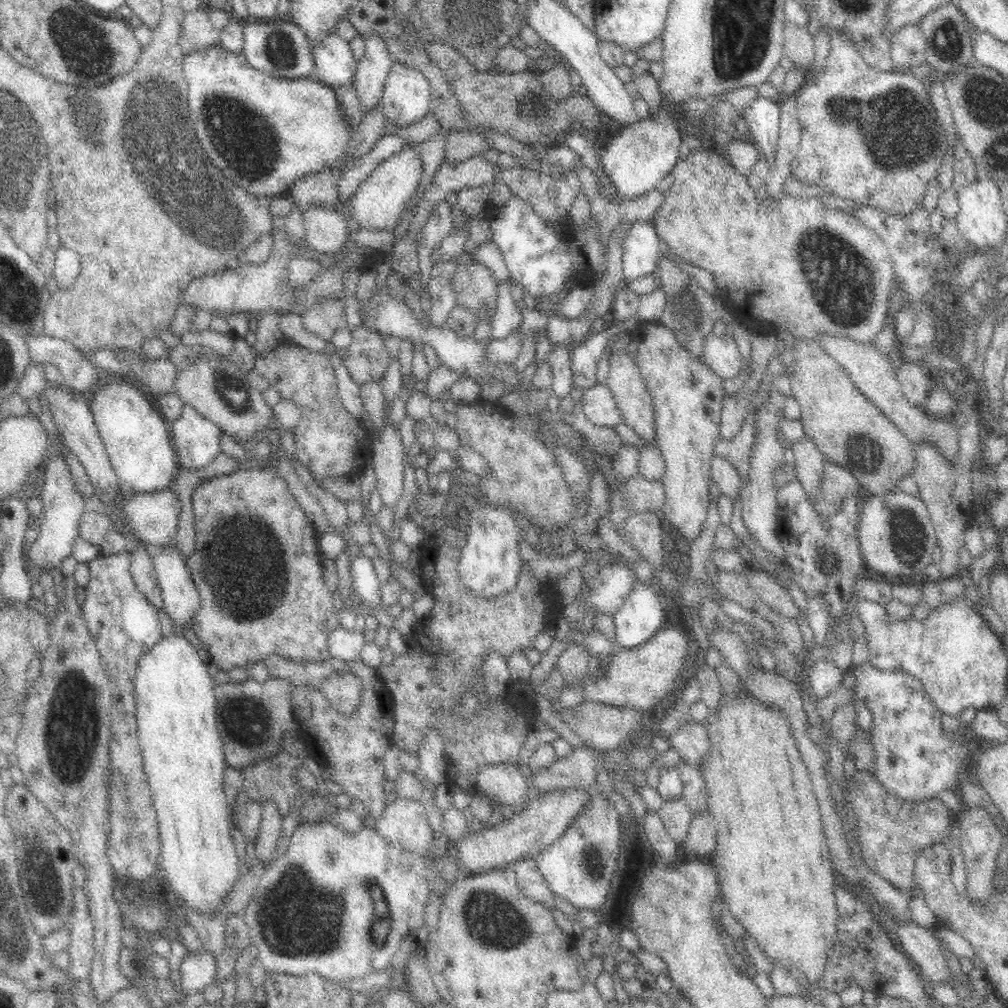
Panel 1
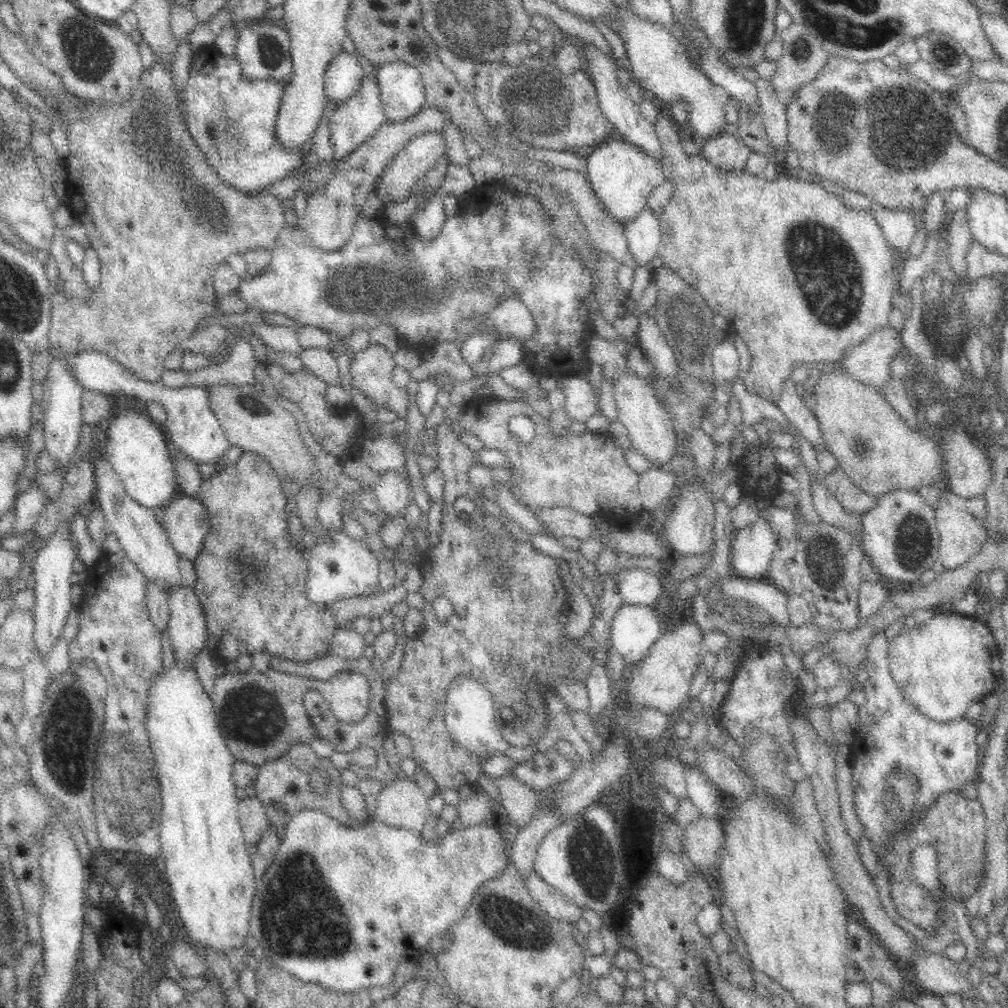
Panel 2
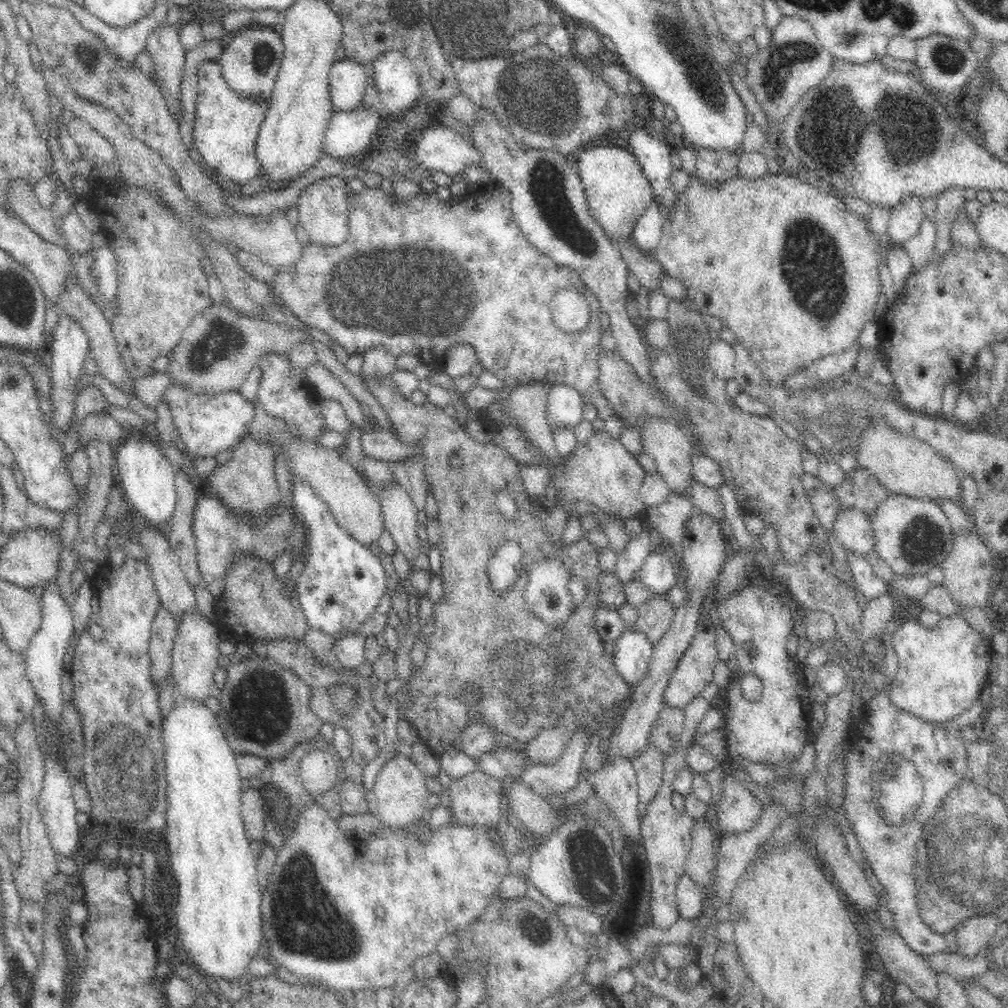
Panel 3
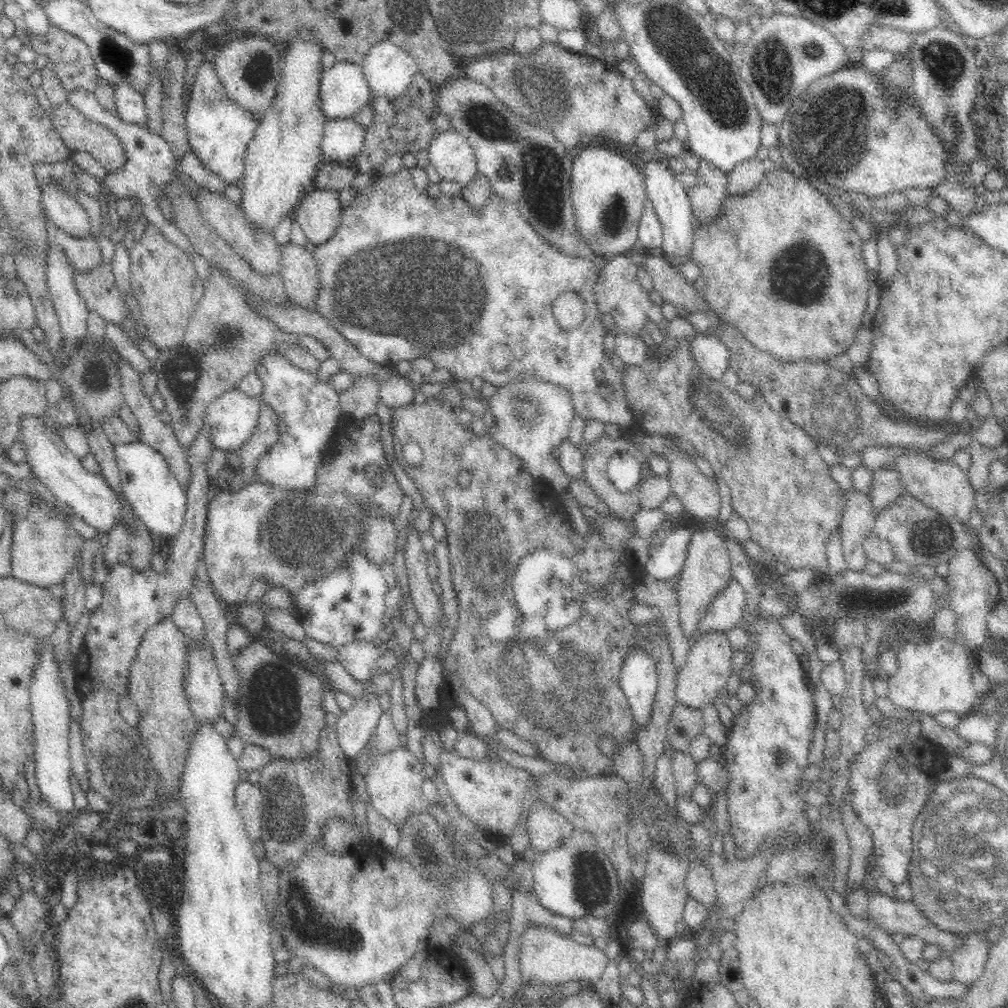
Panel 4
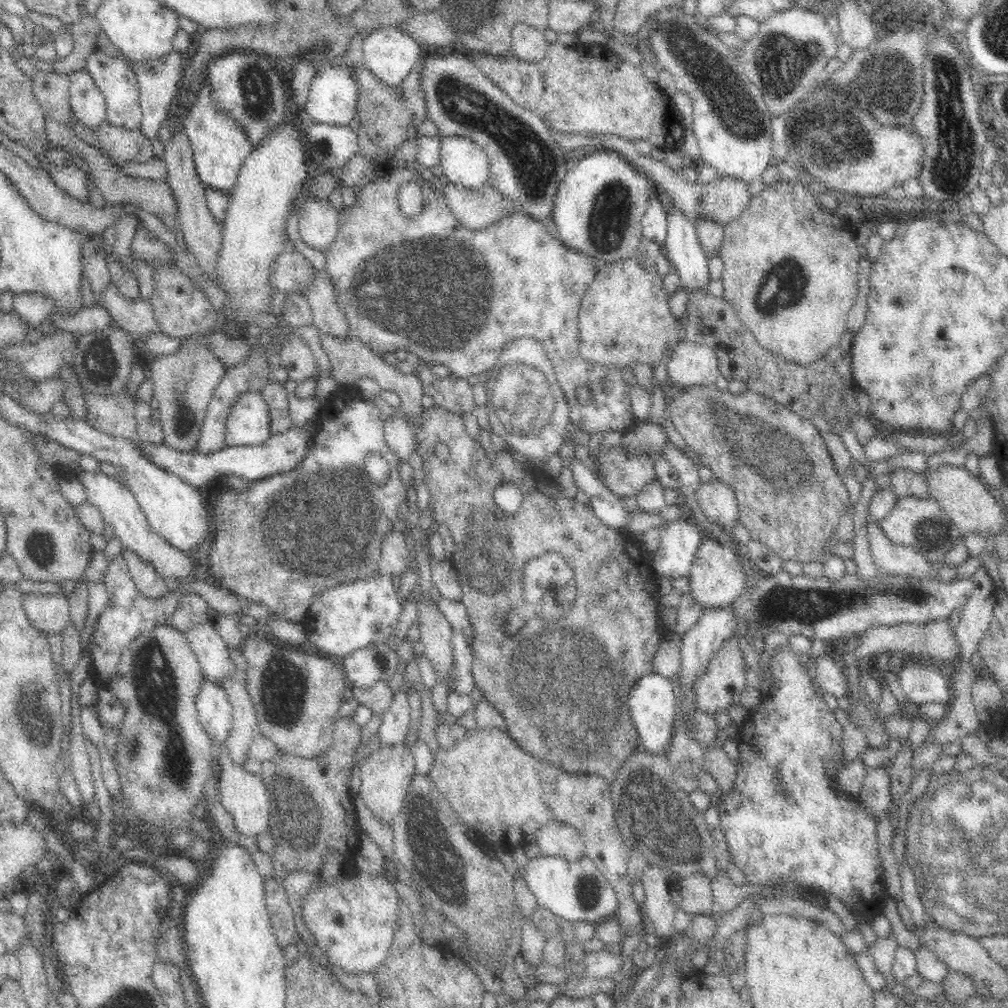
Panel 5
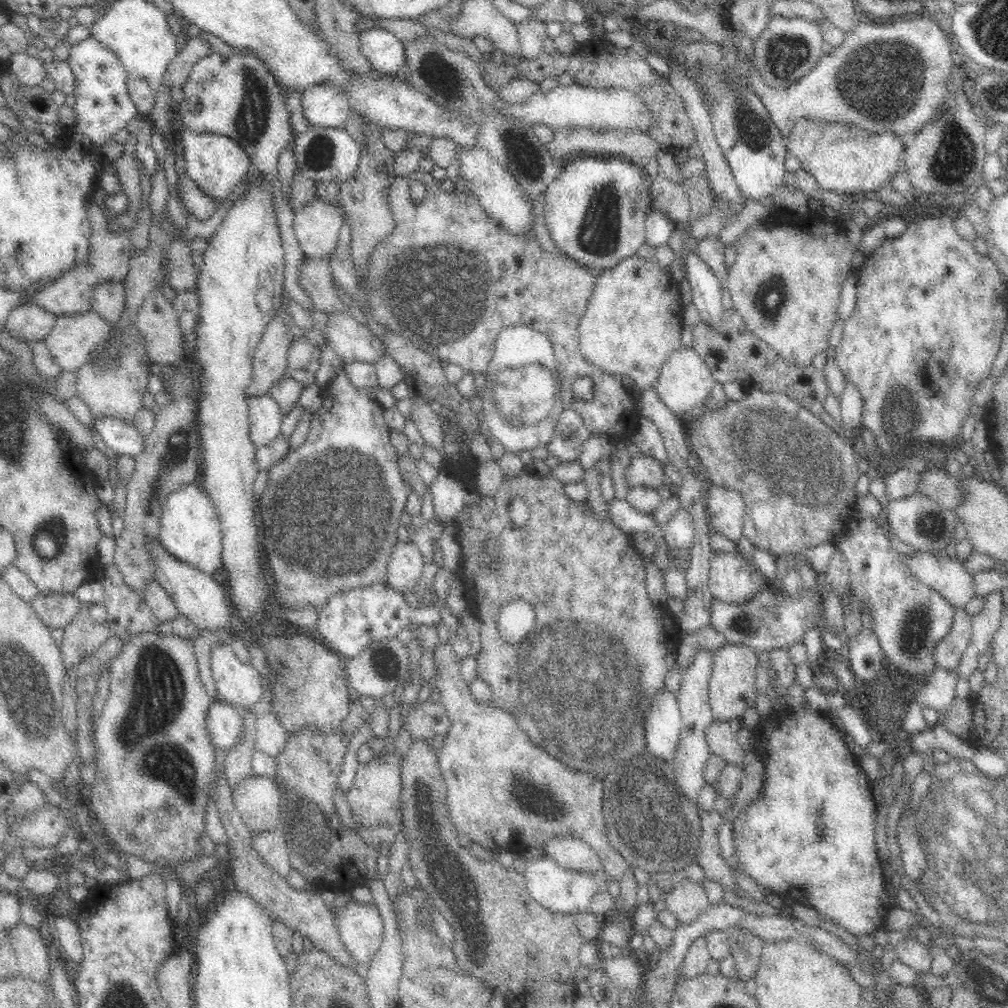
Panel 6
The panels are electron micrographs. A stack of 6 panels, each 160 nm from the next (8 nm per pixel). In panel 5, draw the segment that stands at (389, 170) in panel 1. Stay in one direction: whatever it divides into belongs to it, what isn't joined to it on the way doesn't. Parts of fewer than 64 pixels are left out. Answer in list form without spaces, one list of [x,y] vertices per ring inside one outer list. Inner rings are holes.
[[[462,136],[440,139],[439,166],[443,181],[478,190],[486,185],[490,162],[480,145]]]

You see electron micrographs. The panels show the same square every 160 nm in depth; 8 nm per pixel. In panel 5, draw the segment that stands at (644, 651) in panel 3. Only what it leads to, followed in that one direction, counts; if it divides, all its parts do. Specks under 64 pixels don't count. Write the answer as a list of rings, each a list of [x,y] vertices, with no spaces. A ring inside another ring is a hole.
[[[644,672],[644,676],[640,676],[636,684],[632,684],[632,692],[628,696],[628,710],[638,733],[637,746],[652,754],[664,753],[674,718],[674,694],[670,679],[654,672]]]

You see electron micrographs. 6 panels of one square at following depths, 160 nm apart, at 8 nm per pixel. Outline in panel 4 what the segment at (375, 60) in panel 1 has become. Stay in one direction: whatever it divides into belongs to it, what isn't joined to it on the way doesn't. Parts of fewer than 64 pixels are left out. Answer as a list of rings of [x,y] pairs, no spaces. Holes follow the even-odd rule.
[[[350,118],[328,119],[321,142],[321,154],[332,164],[358,157],[365,141],[365,127]]]

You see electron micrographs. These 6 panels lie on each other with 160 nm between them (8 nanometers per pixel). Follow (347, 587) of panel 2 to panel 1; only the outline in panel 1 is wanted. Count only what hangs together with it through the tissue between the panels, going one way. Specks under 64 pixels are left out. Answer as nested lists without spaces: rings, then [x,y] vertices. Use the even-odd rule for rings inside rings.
[[[360,555],[353,560],[351,564],[351,579],[355,592],[366,606],[368,612],[378,612],[380,610],[389,609],[382,602],[382,586],[374,567],[368,557]]]

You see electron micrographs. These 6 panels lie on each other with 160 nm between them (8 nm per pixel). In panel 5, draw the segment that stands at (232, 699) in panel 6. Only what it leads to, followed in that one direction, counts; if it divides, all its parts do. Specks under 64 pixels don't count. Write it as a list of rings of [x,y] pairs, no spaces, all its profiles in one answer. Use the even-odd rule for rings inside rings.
[[[210,620],[198,622],[184,632],[188,645],[195,653],[200,670],[206,678],[222,682],[222,678],[234,672],[234,664],[230,660],[228,646],[212,626]]]

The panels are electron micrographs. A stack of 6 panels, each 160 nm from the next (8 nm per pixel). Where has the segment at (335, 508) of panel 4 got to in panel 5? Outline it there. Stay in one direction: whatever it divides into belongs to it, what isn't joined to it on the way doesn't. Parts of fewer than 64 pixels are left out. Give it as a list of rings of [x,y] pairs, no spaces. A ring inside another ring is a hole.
[[[352,390],[337,391],[333,398],[322,406],[319,415],[316,417],[320,420],[320,434],[318,434],[318,440],[316,444],[312,446],[312,450],[309,451],[309,455],[303,460],[301,465],[293,468],[289,473],[276,475],[274,477],[268,477],[258,481],[250,482],[248,490],[242,490],[242,492],[236,492],[234,490],[227,490],[224,488],[222,494],[210,498],[209,504],[212,508],[211,522],[214,523],[214,530],[211,532],[211,538],[209,544],[205,549],[206,564],[208,564],[208,572],[212,576],[211,580],[222,581],[222,586],[226,591],[236,595],[238,598],[245,600],[246,602],[256,603],[267,606],[270,610],[278,615],[280,618],[291,622],[303,624],[306,620],[306,612],[308,612],[308,604],[312,600],[314,594],[322,592],[322,590],[344,584],[356,580],[356,578],[368,578],[368,576],[374,576],[379,574],[378,560],[380,558],[380,542],[384,538],[384,534],[388,530],[393,529],[394,520],[396,520],[399,514],[398,509],[400,504],[407,498],[407,490],[400,481],[400,475],[398,474],[398,462],[399,458],[395,452],[387,446],[384,435],[384,422],[379,409],[372,404],[368,404],[365,400]],[[370,453],[378,453],[382,455],[390,466],[391,477],[388,479],[388,483],[382,486],[372,485],[364,473],[364,456]]]

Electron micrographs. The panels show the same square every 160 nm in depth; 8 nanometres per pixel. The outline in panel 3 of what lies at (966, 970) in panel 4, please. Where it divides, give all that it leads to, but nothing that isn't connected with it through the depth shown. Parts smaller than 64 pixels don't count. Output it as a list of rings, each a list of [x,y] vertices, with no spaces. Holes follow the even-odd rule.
[[[993,909],[992,913],[977,914],[956,926],[959,947],[957,954],[961,957],[972,958],[984,949],[1000,926],[999,913],[1000,910]]]

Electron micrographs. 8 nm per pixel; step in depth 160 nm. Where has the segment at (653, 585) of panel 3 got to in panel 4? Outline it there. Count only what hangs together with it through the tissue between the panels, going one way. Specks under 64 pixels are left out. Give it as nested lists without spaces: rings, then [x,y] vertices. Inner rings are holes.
[[[691,523],[667,527],[661,545],[654,545],[645,564],[645,574],[658,582],[670,581],[682,570],[686,546],[690,542]]]

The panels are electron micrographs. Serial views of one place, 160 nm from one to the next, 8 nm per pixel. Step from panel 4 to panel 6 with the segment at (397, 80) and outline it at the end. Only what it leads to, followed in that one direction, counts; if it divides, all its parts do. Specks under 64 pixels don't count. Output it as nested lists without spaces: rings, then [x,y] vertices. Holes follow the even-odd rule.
[[[382,27],[363,31],[360,46],[373,69],[381,74],[396,76],[405,70],[407,62],[403,42],[392,32]]]

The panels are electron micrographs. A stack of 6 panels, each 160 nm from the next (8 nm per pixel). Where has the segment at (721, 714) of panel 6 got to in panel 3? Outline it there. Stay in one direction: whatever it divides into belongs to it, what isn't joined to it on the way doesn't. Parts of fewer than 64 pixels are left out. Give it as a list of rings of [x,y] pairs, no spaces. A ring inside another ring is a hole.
[[[706,615],[701,616],[696,622],[696,630],[694,630],[694,636],[690,638],[691,644],[688,644],[688,648],[684,652],[684,655],[678,660],[666,688],[662,694],[662,701],[666,706],[673,709],[683,710],[683,708],[694,698],[698,696],[700,691],[706,683],[712,681],[712,671],[714,670],[714,663],[717,656],[717,642],[716,642],[716,630],[715,624],[707,618]]]

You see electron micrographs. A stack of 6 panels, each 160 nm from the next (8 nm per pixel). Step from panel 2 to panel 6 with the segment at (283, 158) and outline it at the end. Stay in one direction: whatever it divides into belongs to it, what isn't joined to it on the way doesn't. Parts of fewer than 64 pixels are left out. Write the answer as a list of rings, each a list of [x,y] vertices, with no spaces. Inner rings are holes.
[[[183,126],[178,133],[178,143],[178,149],[183,151],[185,159],[186,176],[218,202],[231,195],[252,169],[248,153],[229,136],[215,132],[194,132],[191,128]]]

